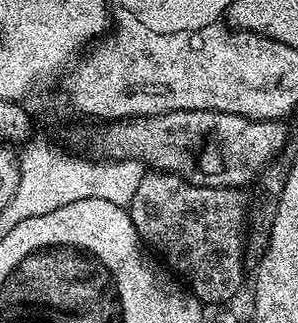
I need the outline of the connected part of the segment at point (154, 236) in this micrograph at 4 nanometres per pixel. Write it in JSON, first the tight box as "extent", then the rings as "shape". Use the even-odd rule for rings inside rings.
{"extent":[129,169,249,304],"shape":[[[156,169],[148,170],[137,185],[129,214],[139,238],[176,276],[183,275],[182,282],[200,304],[227,303],[244,290],[244,231],[249,204],[243,194],[234,187],[193,185],[180,175]]]}

